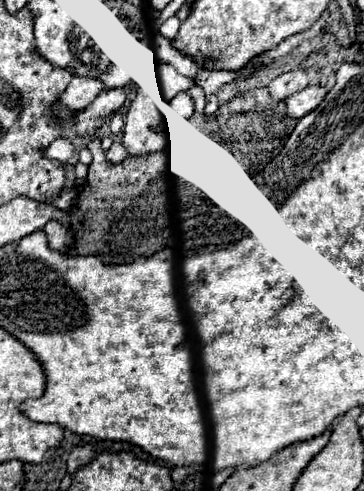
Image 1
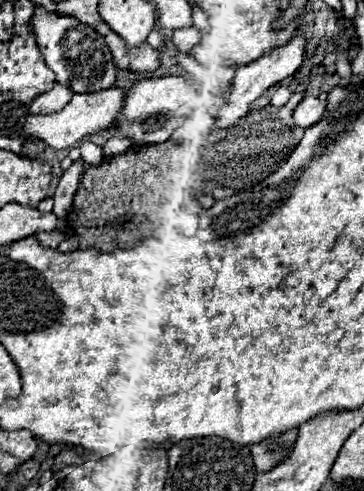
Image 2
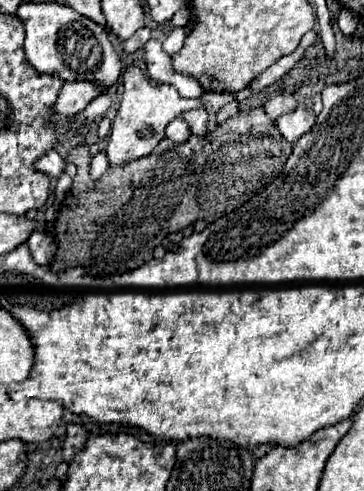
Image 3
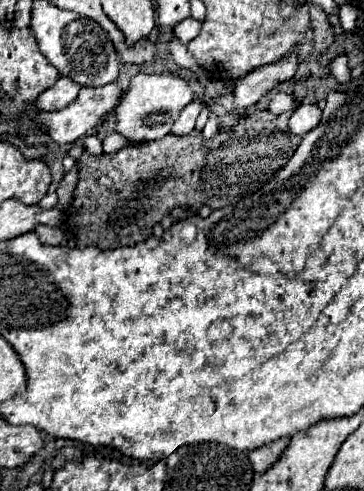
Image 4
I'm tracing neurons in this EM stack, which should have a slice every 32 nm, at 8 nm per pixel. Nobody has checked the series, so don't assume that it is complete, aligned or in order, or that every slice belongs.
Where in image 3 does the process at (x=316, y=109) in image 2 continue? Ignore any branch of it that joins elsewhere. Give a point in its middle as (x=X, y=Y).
(x=292, y=125)

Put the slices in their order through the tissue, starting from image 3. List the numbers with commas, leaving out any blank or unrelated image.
3, 1, 4, 2

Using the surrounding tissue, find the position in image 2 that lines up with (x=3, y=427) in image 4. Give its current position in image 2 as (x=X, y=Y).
(x=0, y=431)

